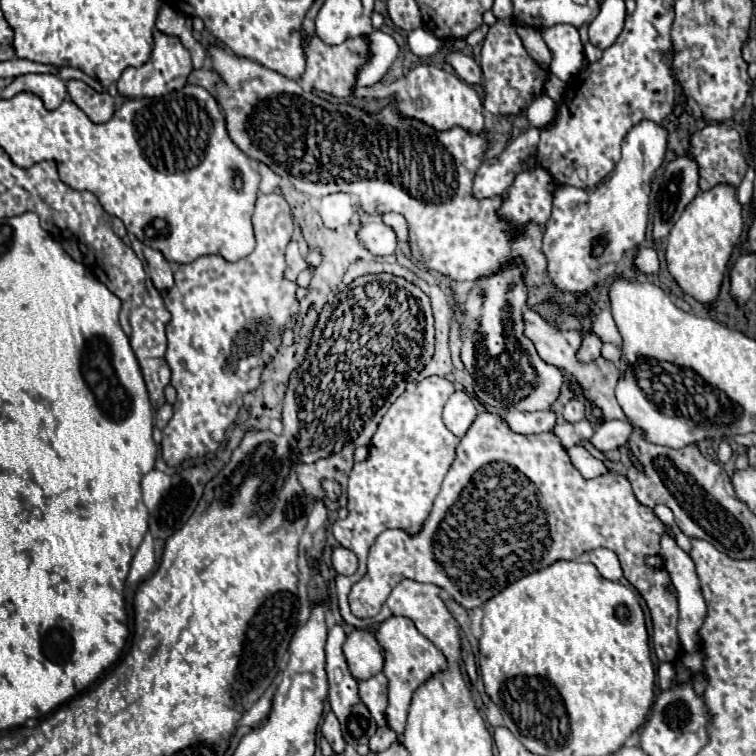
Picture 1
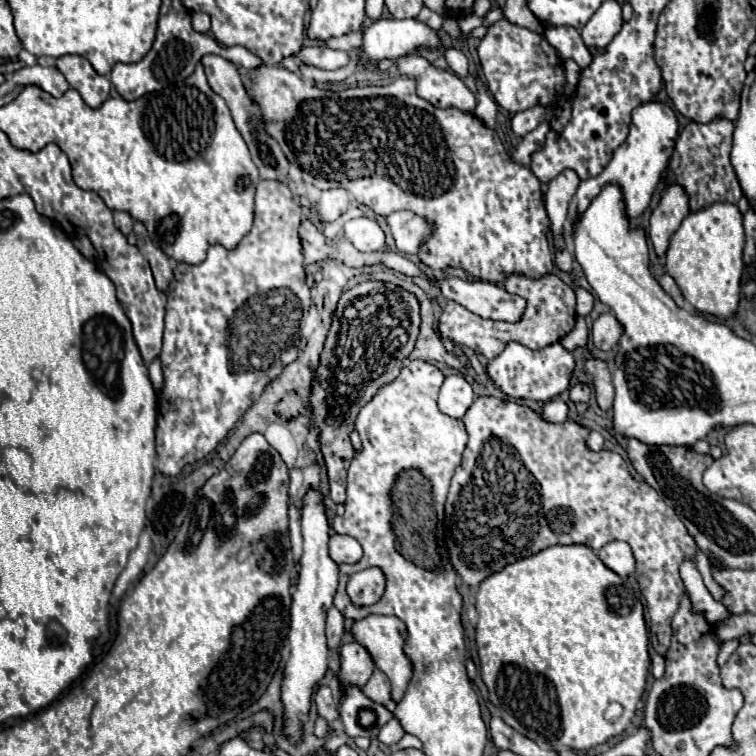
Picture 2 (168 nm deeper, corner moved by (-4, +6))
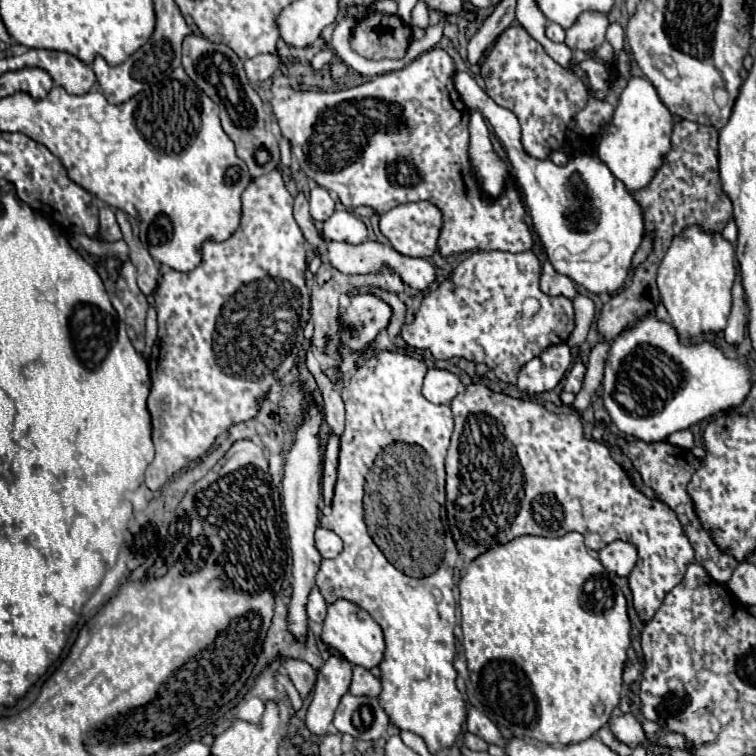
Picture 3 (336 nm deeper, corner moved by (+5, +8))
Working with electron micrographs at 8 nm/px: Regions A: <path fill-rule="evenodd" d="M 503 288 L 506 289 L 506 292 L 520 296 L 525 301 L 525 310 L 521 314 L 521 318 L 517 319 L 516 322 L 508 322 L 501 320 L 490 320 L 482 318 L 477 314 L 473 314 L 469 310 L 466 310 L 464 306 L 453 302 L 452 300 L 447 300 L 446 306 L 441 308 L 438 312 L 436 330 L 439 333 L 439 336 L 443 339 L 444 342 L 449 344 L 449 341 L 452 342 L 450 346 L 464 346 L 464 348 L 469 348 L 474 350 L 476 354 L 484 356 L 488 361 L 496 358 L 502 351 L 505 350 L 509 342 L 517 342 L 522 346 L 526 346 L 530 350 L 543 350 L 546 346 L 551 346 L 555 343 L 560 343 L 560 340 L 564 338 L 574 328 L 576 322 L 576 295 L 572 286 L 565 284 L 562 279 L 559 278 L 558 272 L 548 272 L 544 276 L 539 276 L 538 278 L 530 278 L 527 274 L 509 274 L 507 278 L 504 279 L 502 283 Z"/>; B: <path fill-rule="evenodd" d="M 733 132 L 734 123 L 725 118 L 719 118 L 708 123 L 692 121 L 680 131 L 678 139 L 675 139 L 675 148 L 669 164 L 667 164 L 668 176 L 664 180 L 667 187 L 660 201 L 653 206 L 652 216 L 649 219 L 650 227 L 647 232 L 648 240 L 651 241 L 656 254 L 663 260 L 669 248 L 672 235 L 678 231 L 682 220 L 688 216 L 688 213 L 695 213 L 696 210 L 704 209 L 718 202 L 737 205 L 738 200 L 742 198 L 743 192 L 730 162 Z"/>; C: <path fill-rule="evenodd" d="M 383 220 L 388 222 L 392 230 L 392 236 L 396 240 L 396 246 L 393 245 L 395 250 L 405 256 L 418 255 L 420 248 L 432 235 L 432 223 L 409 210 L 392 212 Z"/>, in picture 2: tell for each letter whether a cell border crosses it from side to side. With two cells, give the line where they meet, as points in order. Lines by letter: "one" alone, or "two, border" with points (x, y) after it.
A: one
B: two, border (666, 185), (677, 184), (683, 190), (687, 196), (689, 212)
C: one

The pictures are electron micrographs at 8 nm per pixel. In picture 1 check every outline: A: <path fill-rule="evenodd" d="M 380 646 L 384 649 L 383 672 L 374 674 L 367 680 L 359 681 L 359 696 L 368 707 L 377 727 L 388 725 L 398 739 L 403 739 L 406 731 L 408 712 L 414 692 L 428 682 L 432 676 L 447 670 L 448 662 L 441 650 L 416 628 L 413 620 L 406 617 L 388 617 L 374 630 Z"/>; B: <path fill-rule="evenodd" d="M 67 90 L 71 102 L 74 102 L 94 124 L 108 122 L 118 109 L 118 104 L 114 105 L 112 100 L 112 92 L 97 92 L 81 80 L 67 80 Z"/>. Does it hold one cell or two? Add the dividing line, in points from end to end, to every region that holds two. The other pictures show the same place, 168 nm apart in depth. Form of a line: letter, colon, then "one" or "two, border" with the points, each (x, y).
A: two, border (383, 672), (388, 683), (387, 704), (385, 708), (387, 724)
B: one

